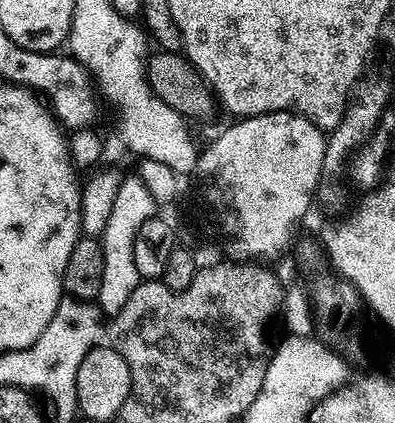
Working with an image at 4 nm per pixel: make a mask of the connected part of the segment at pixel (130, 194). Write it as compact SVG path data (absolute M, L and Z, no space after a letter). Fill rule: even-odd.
M131 173L131 176L123 177L117 195L113 200L113 211L109 215L108 224L101 236L104 251L104 272L101 274L100 293L97 298L97 306L104 316L114 317L129 301L129 293L137 289L140 277L137 273L137 265L133 262L133 245L137 237L137 229L145 225L145 221L156 218L157 204L153 193L149 191L139 179L138 174Z

